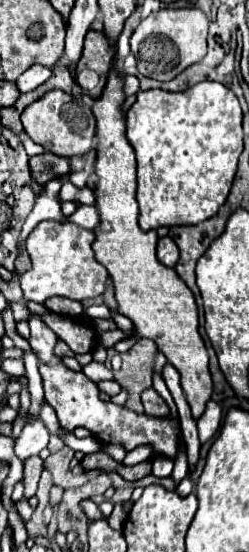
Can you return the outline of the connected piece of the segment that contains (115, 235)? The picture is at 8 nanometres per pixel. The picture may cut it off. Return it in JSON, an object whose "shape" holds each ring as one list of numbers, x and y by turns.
{"shape":[[111,68,107,86,93,102,93,116,97,120,97,158,95,158,95,208,99,212,99,220,109,224,107,230,95,228,93,252,97,262,101,262,115,286,115,300,119,304,119,314,127,316,135,326,137,338,149,338,157,344,157,348,167,356,167,360,181,374,181,386,191,406,195,418,199,418,205,410,207,400,213,392,213,382,209,374,209,356,199,336,197,326,197,304,193,292,185,286,185,282,177,276,177,272,169,266,163,266,155,256,157,232,141,230,139,220,139,204,137,204,137,162,135,150,127,144,125,136,125,92,123,92,123,74]]}

